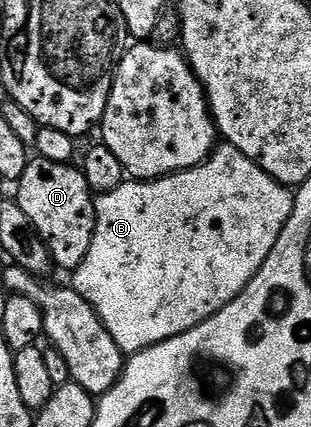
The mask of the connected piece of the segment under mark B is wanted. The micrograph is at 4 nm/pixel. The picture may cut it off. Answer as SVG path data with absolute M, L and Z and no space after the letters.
M224 142L213 151L208 159L203 160L198 166L188 168L184 172L173 172L170 176L161 176L158 180L137 180L119 184L114 190L99 193L95 197L96 225L94 226L94 238L90 242L90 250L86 250L86 258L71 273L71 287L76 293L96 311L98 318L106 326L110 338L120 347L125 354L141 352L158 342L166 342L202 322L206 322L218 310L222 310L235 298L245 286L254 278L257 270L266 262L270 250L278 242L282 230L292 213L293 189L284 187L270 174L258 167L246 154L242 154L233 144Z

